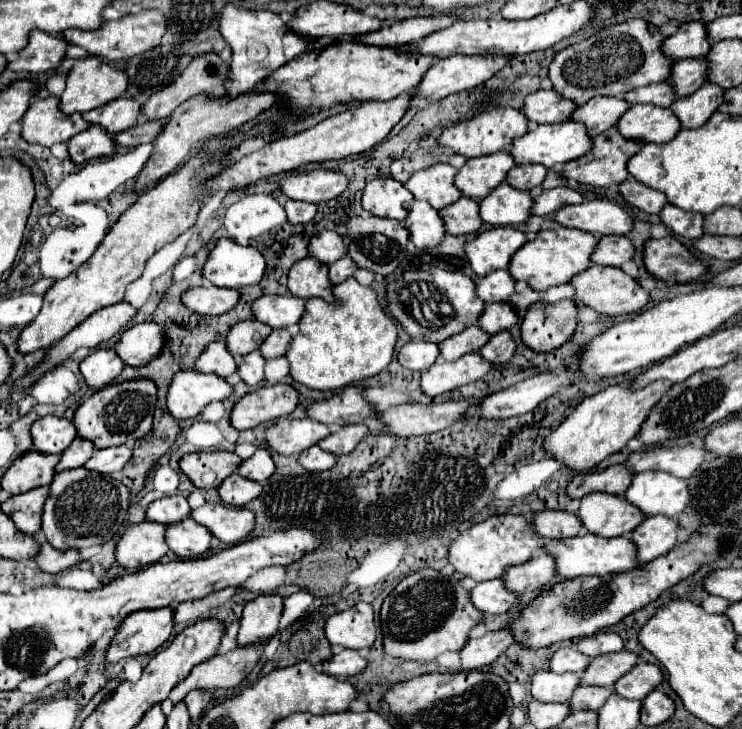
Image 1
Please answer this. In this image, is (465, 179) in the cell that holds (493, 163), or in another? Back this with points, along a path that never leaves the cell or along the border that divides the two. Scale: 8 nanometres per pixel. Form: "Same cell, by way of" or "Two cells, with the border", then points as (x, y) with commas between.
Same cell, by way of (475, 174), (465, 177)

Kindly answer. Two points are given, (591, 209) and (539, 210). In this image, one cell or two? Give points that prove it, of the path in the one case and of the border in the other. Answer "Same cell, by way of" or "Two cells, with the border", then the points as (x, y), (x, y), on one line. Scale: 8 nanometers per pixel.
Two cells, with the border (553, 215), (556, 212), (558, 212), (558, 210), (561, 210), (566, 206), (581, 204), (586, 199)

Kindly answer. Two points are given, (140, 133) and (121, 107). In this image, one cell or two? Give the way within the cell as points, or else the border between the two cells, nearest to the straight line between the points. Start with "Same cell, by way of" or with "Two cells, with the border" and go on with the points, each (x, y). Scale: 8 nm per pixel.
Two cells, with the border (113, 135), (129, 130), (130, 128), (132, 128), (132, 126), (139, 124), (139, 121), (141, 119)

